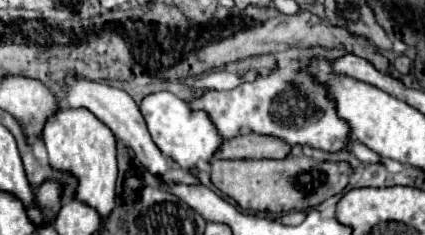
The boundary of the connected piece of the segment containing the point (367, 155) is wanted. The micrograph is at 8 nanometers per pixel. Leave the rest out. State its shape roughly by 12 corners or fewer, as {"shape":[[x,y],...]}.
{"shape":[[357,140],[347,144],[361,162],[379,164],[381,156],[359,144]]}

